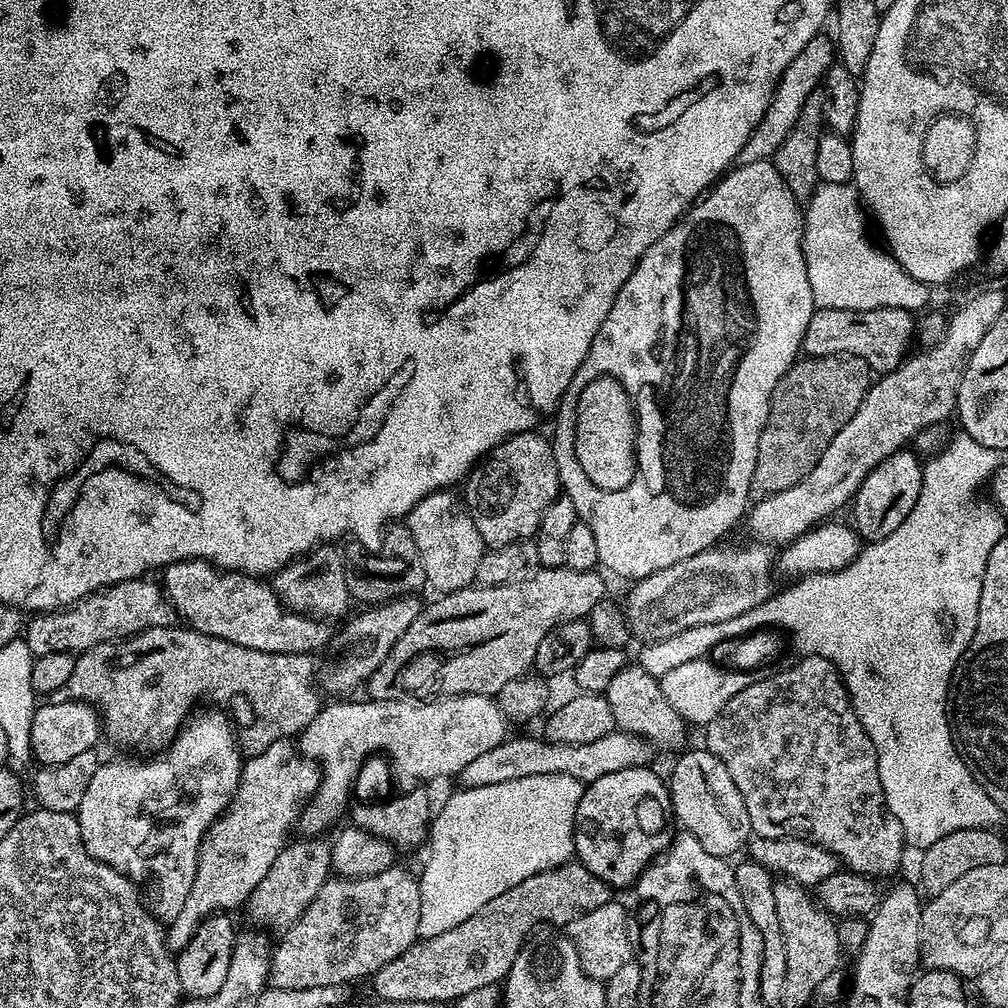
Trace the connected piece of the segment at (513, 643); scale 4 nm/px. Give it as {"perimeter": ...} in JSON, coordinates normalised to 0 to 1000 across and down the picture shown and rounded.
{"perimeter":[[[537,562],[529,571],[516,575],[512,579],[465,581],[453,587],[442,587],[434,590],[432,592],[434,595],[430,599],[422,598],[418,602],[415,613],[411,613],[411,617],[407,617],[407,625],[403,625],[403,629],[399,629],[399,633],[395,633],[395,637],[391,637],[391,645],[387,645],[387,649],[383,649],[383,657],[379,657],[379,661],[375,661],[375,665],[371,665],[371,669],[365,674],[363,680],[364,689],[370,694],[400,694],[404,690],[409,692],[461,690],[463,687],[474,688],[475,690],[491,691],[498,685],[498,681],[502,681],[502,677],[510,677],[510,673],[521,670],[531,660],[534,640],[538,637],[538,633],[542,633],[542,629],[546,629],[552,620],[557,619],[559,615],[577,615],[582,613],[589,605],[589,601],[593,601],[593,597],[600,594],[599,575],[593,568],[594,566],[591,565],[569,565],[559,562],[541,563]]]}

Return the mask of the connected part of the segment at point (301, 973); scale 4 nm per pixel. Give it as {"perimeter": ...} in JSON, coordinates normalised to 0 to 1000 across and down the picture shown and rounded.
{"perimeter":[[[398,859],[379,863],[379,867],[356,871],[326,871],[315,883],[312,895],[281,926],[278,938],[268,950],[268,976],[272,980],[306,980],[309,976],[340,977],[340,972],[372,968],[379,958],[395,950],[417,929],[419,891],[417,874]]]}

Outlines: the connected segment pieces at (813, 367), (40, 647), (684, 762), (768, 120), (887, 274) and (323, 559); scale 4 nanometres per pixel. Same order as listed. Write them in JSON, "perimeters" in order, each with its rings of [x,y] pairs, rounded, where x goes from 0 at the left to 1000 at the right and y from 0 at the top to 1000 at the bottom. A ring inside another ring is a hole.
{"perimeters":[[[[804,353],[790,358],[781,371],[772,379],[767,387],[764,411],[760,415],[760,423],[752,435],[752,458],[748,458],[748,470],[744,478],[744,489],[747,493],[767,492],[776,486],[784,486],[815,454],[815,446],[823,442],[827,431],[847,415],[851,403],[855,403],[855,395],[861,390],[863,366],[855,355],[846,353]]],[[[140,573],[100,583],[66,603],[35,608],[25,620],[24,634],[35,652],[62,647],[78,649],[106,635],[125,635],[147,623],[166,623],[176,615],[175,604],[163,590],[162,582],[151,573]]],[[[701,744],[695,746],[683,746],[671,754],[667,762],[667,774],[662,775],[663,787],[667,793],[667,809],[670,816],[678,824],[685,826],[703,847],[726,851],[730,844],[737,842],[747,828],[744,819],[744,808],[740,808],[740,796],[736,788],[732,788],[732,780],[728,780],[728,772],[724,772],[724,764],[716,760],[716,756],[710,749]]],[[[814,34],[804,38],[796,54],[792,54],[792,58],[788,58],[788,62],[780,65],[780,69],[774,74],[774,80],[770,83],[770,88],[766,91],[764,105],[760,105],[760,113],[756,113],[752,125],[748,125],[744,137],[740,137],[740,145],[736,145],[736,149],[730,155],[731,164],[743,163],[749,159],[766,159],[772,145],[780,141],[780,133],[784,133],[788,121],[792,121],[794,106],[802,95],[807,94],[814,86],[817,74],[826,65],[827,44],[822,37],[820,40],[819,36]]],[[[813,181],[811,182],[806,193],[801,195],[800,205],[797,207],[798,212],[798,259],[800,260],[800,276],[804,276],[804,288],[808,292],[808,300],[811,306],[822,306],[823,308],[871,308],[872,306],[895,306],[900,310],[909,312],[914,308],[920,307],[922,283],[911,280],[907,276],[903,276],[899,272],[899,268],[895,268],[895,264],[890,260],[885,251],[878,248],[872,241],[865,242],[865,238],[861,235],[861,226],[857,223],[857,214],[859,218],[859,210],[855,205],[855,195],[849,189],[848,183],[842,181],[832,183],[831,181]]],[[[322,538],[310,545],[309,548],[291,555],[289,560],[278,564],[273,571],[269,572],[270,584],[274,592],[281,597],[283,603],[290,607],[300,607],[304,611],[313,611],[315,615],[332,616],[332,611],[337,611],[347,600],[345,582],[343,581],[343,562],[341,561],[341,548],[333,545],[334,541],[329,538]]]]}

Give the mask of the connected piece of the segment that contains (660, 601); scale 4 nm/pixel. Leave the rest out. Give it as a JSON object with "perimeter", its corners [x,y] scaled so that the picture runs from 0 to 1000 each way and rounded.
{"perimeter":[[[745,538],[739,544],[718,544],[719,542],[711,542],[702,544],[699,548],[688,550],[685,554],[681,554],[677,558],[669,558],[669,562],[661,562],[661,565],[653,565],[649,569],[645,569],[641,573],[630,576],[626,580],[627,583],[623,587],[623,596],[618,596],[617,606],[619,612],[623,615],[623,622],[626,630],[635,634],[635,637],[646,637],[648,635],[656,635],[657,633],[665,633],[669,629],[673,629],[677,625],[681,625],[685,621],[700,621],[704,617],[720,617],[724,613],[732,613],[732,609],[740,609],[740,605],[748,605],[756,597],[760,597],[768,586],[766,580],[766,562],[768,565],[768,552],[762,549],[763,541],[758,538]]]}

